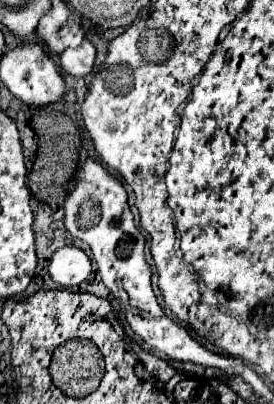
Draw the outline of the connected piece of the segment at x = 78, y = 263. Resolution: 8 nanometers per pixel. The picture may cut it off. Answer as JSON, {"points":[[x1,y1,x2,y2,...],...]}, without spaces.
{"points":[[74,245,56,249,50,259,50,265,48,265,48,273,50,273,52,281,56,281,62,287,80,285,82,281,86,281,90,271,92,271,92,267,90,267,88,255]]}

